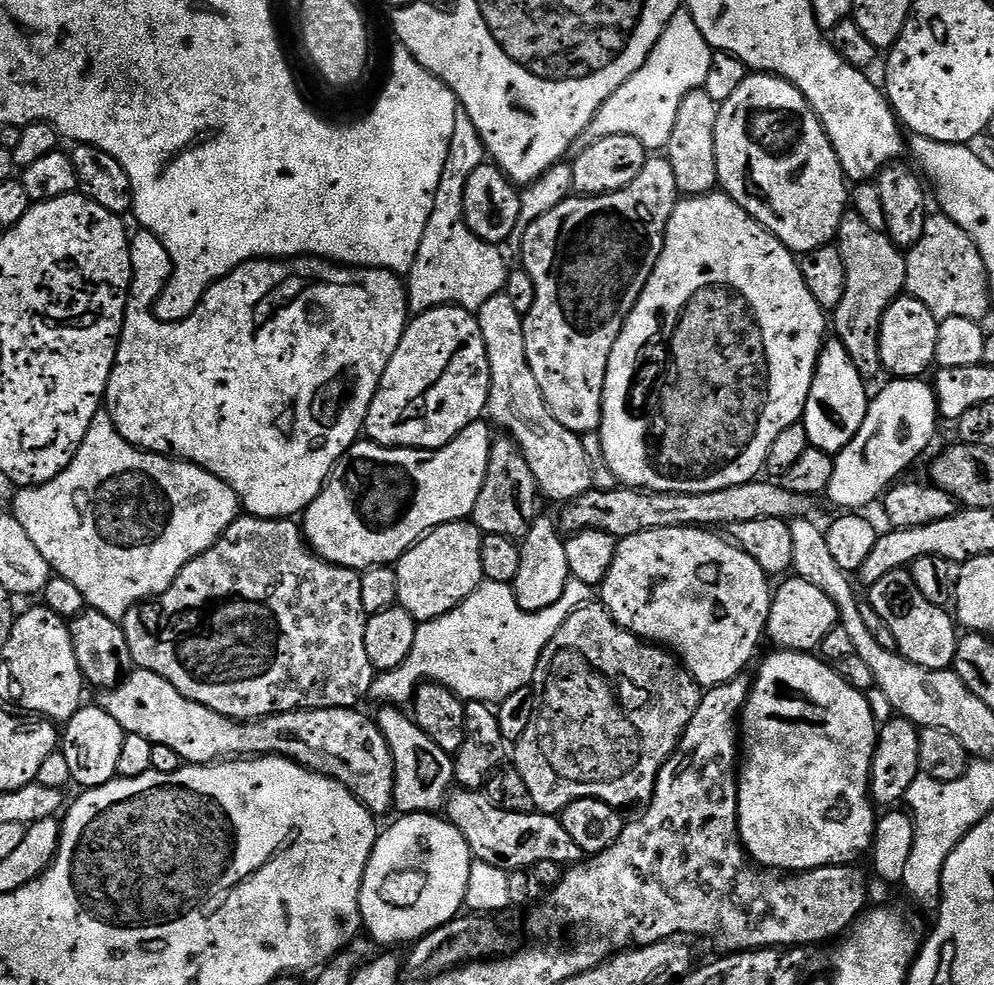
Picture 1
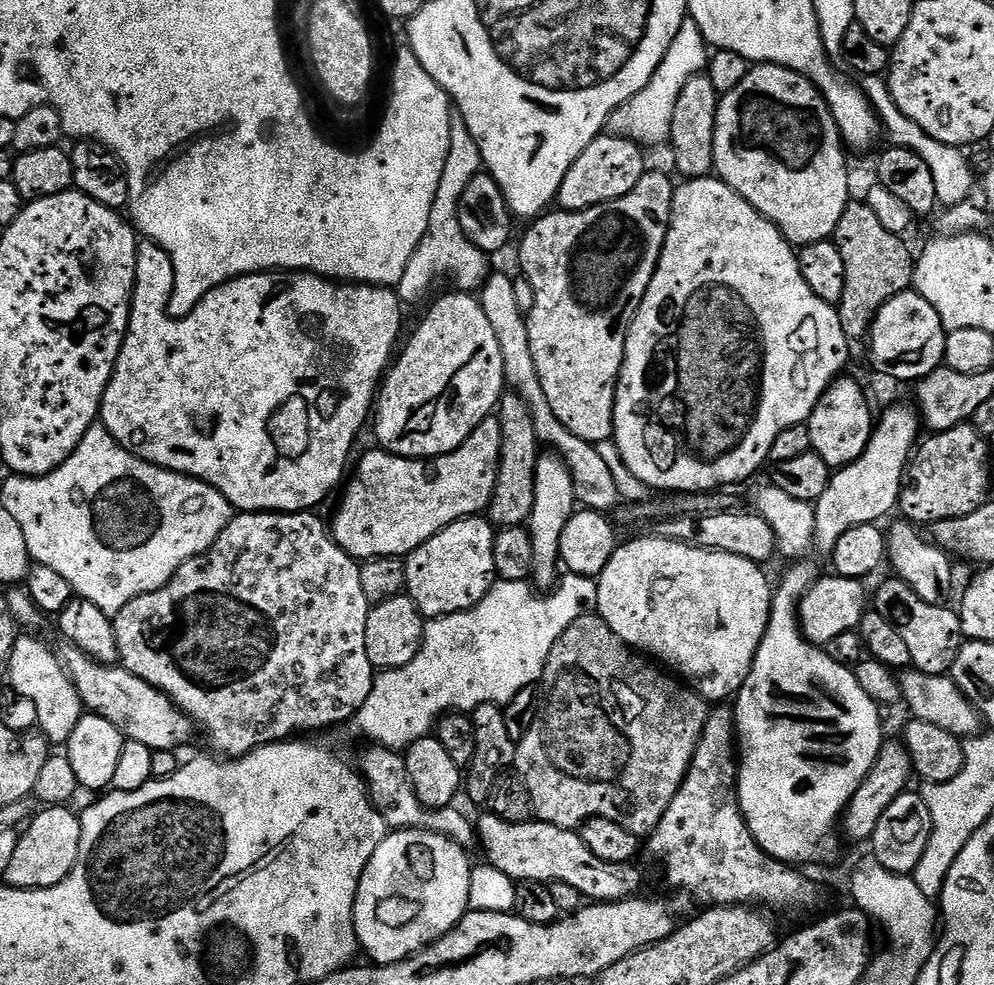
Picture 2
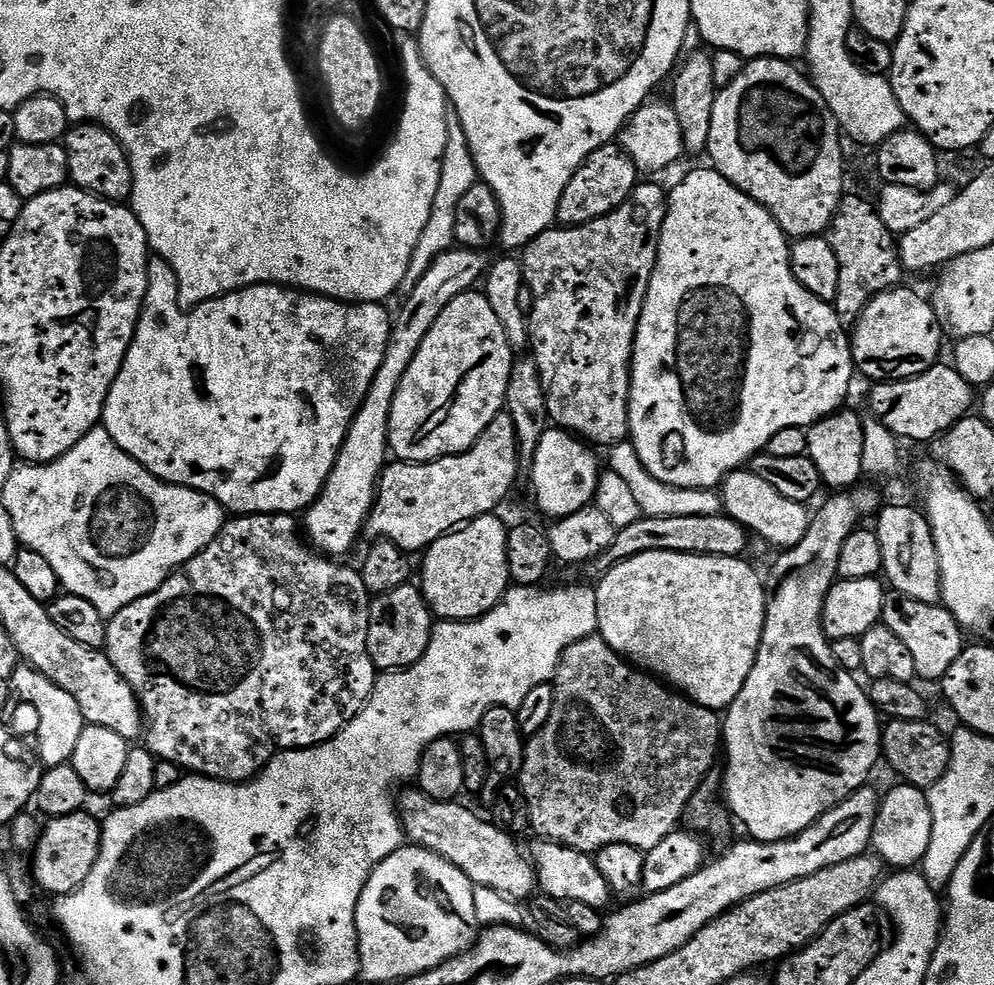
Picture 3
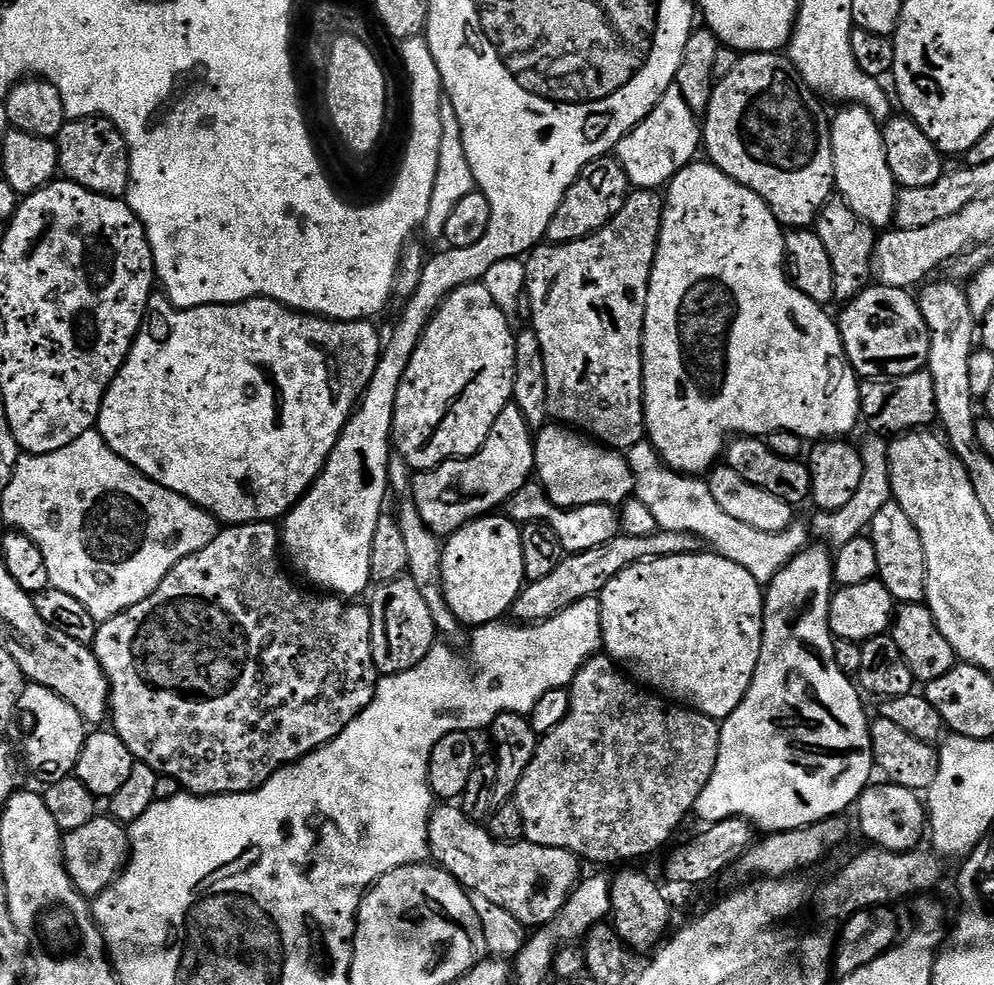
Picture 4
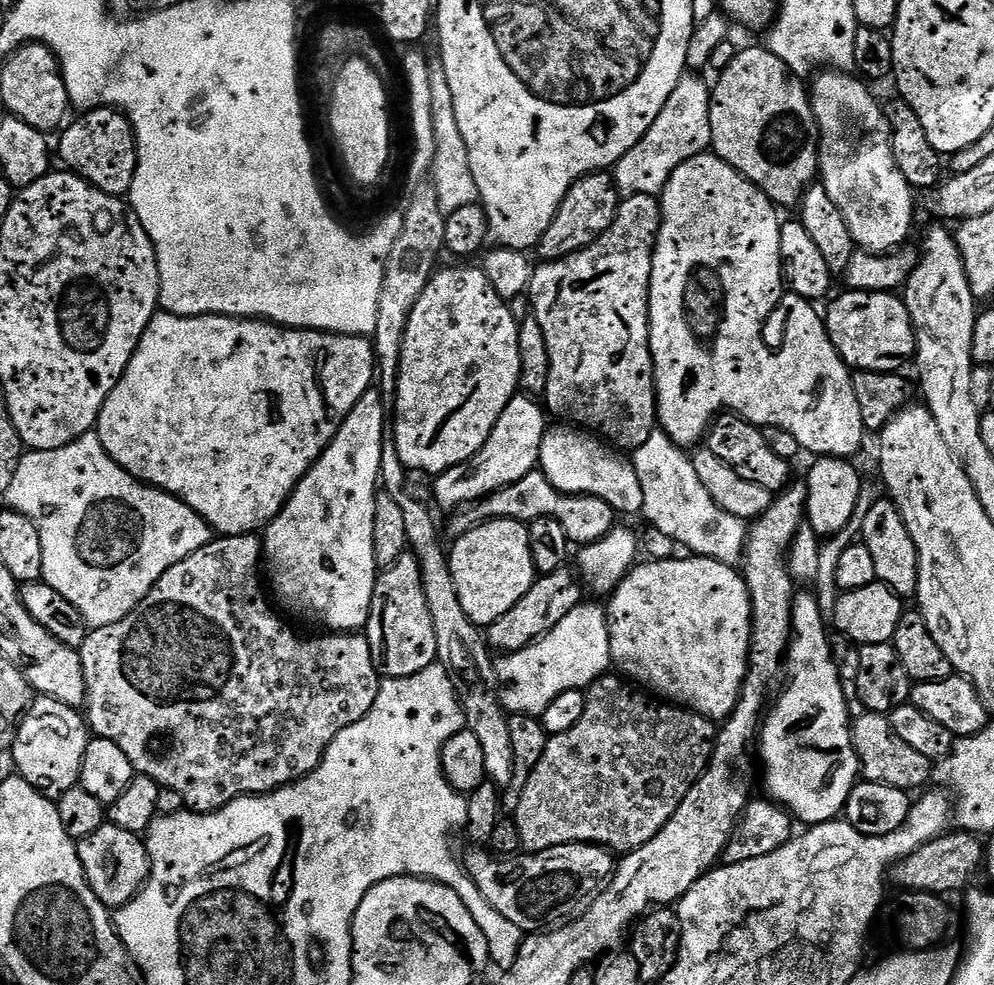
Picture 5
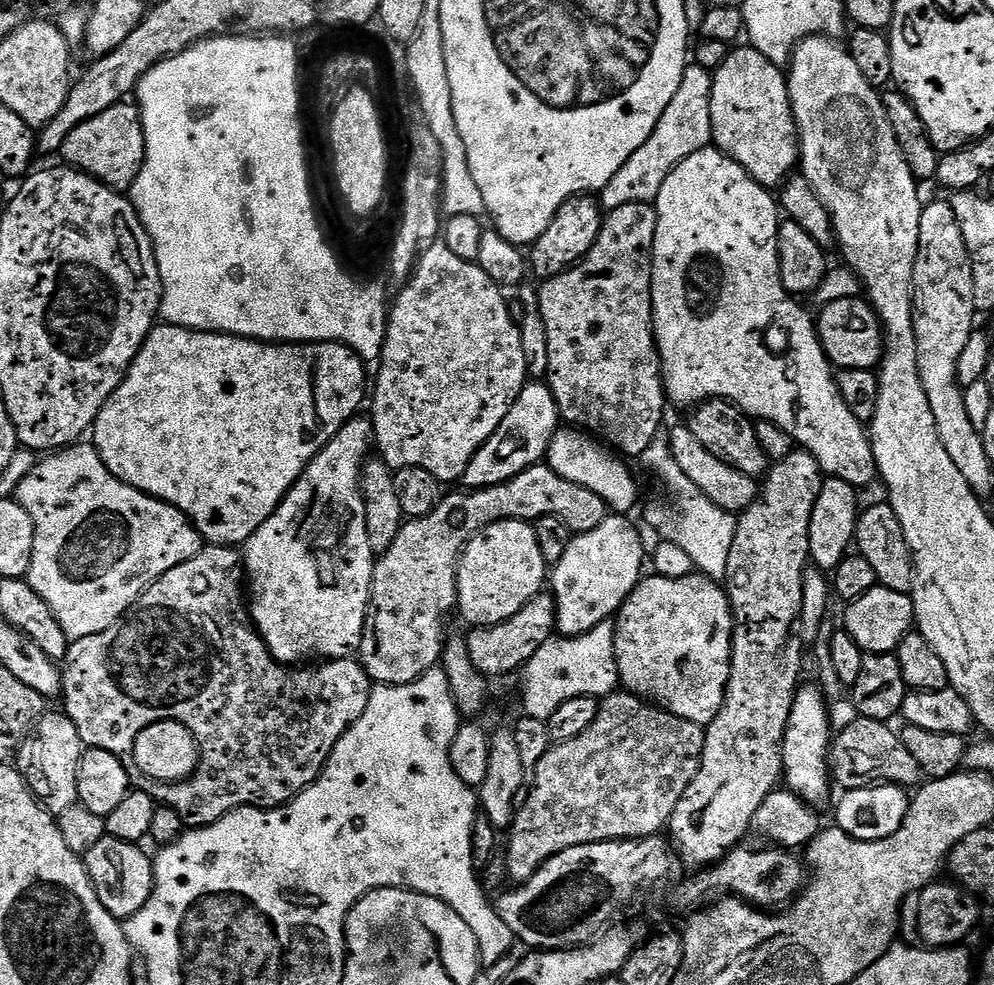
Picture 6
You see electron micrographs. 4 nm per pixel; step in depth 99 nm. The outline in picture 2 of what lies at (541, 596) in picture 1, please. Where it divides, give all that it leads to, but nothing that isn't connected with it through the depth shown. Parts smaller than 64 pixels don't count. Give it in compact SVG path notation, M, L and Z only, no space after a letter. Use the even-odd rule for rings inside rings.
M555 454L541 455L536 462L534 510L526 525L534 550L531 579L537 589L548 590L557 583L558 571L556 572L556 568L558 569L560 564L562 530L566 530L566 522L570 522L572 513L577 511L577 508L576 487L572 481L570 470L564 465L564 461Z

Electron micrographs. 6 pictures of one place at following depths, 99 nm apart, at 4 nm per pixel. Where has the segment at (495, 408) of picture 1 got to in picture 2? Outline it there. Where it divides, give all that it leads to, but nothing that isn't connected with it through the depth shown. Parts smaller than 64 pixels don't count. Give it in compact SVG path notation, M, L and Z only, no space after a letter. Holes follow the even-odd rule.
M493 271L479 289L478 299L482 310L486 310L486 318L490 318L490 326L494 326L494 334L498 337L498 346L502 346L502 366L504 367L505 381L528 404L532 411L534 430L541 445L548 444L553 453L564 461L570 470L572 481L576 487L577 501L585 509L593 512L611 513L621 503L618 485L614 482L614 474L606 467L606 462L598 455L595 444L588 444L582 438L570 434L558 418L554 418L554 410L550 410L550 402L546 402L546 394L542 394L542 386L538 378L538 370L534 366L534 354L530 354L530 334L528 321L524 313L518 310L517 295L514 294L514 279L511 275Z

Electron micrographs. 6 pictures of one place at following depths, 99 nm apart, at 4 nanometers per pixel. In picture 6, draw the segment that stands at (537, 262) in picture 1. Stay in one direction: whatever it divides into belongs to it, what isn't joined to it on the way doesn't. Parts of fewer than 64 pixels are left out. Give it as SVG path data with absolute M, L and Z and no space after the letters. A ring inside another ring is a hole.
M652 204L613 208L604 217L598 242L583 260L538 288L550 342L546 383L560 408L561 421L603 438L625 457L643 457L664 420L666 393L652 326L652 251L657 230Z

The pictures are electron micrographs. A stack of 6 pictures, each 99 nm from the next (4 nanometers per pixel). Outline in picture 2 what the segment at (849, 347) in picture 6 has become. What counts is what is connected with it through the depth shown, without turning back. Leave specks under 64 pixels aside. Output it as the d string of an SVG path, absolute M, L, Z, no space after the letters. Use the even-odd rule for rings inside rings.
M915 290L890 298L872 323L866 341L866 360L880 376L892 382L915 382L944 364L946 338L942 318L930 302Z

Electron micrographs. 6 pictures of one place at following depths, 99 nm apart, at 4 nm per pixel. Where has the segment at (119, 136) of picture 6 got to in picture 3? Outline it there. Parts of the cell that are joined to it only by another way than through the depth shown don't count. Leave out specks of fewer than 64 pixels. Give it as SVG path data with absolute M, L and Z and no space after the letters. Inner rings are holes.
M72 124L64 135L68 178L75 187L103 200L128 202L132 198L132 167L124 147L100 124Z

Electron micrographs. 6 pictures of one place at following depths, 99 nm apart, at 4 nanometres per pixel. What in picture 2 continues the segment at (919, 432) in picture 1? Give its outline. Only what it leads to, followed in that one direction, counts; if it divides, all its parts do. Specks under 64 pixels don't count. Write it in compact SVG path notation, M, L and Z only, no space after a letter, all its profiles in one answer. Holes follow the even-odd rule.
M885 407L875 421L872 437L863 454L852 464L833 471L826 494L814 501L816 533L812 546L817 553L831 554L834 546L838 546L838 538L842 538L846 530L854 530L854 526L863 524L876 524L883 516L897 511L900 485L904 482L904 473L918 444L916 435L922 432L919 415L909 408Z

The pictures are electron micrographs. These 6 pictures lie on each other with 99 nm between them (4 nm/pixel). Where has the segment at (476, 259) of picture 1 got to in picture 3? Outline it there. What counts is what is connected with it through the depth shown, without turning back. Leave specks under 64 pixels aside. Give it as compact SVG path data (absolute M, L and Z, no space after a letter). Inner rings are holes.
M449 106L446 110L446 150L442 158L442 178L438 181L438 194L434 194L434 206L430 206L430 218L426 222L426 230L422 230L422 238L418 238L418 246L414 246L414 254L410 258L410 266L406 266L406 278L402 278L399 291L408 293L414 290L418 278L426 274L434 262L444 252L453 251L456 244L454 226L456 225L456 207L462 197L469 192L470 186L478 183L478 173L474 154L466 142L466 130L462 130L462 118L458 118L458 110Z

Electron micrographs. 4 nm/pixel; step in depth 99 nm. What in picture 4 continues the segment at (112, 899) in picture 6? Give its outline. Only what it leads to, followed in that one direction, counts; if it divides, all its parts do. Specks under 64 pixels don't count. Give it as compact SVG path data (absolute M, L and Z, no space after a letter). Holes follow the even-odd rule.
M98 814L86 826L63 833L64 866L76 887L86 898L95 898L105 892L120 875L130 851L125 825L107 814Z

